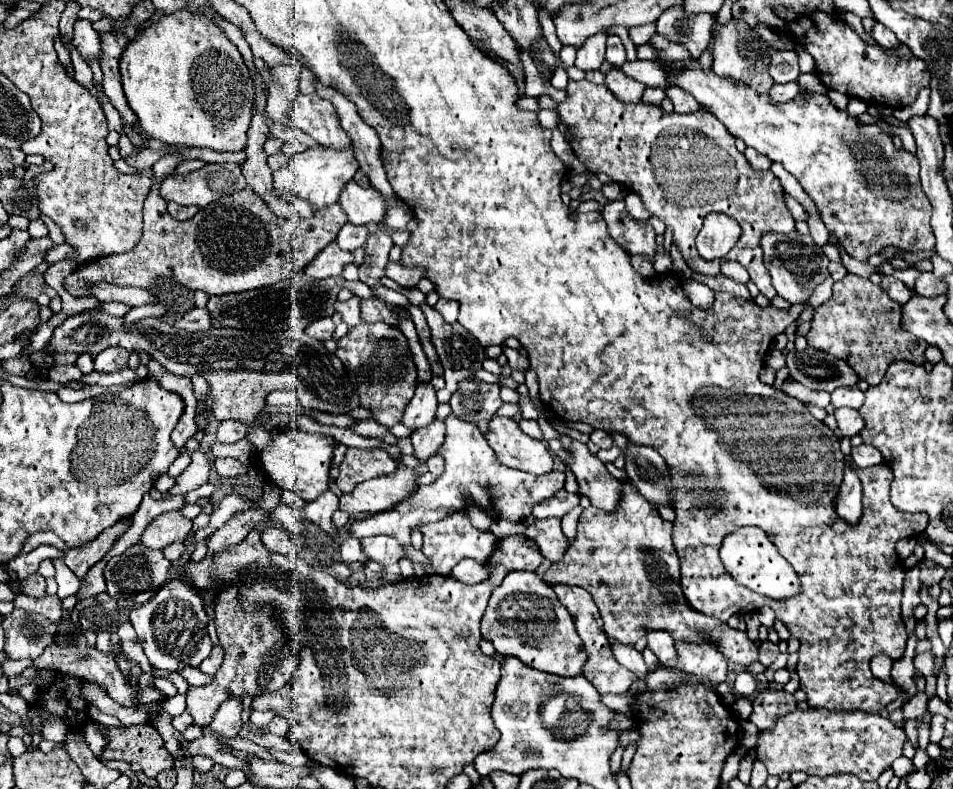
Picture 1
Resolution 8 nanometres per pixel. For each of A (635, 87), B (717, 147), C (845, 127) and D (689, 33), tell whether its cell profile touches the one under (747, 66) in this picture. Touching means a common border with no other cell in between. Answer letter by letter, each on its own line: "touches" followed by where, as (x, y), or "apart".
A: apart
B: apart
C: touches (738, 81)
D: touches (712, 34)

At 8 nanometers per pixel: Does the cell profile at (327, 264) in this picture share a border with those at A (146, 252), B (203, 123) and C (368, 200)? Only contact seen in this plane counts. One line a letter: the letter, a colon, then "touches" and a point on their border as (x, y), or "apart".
A: touches (316, 256)
B: apart
C: apart

